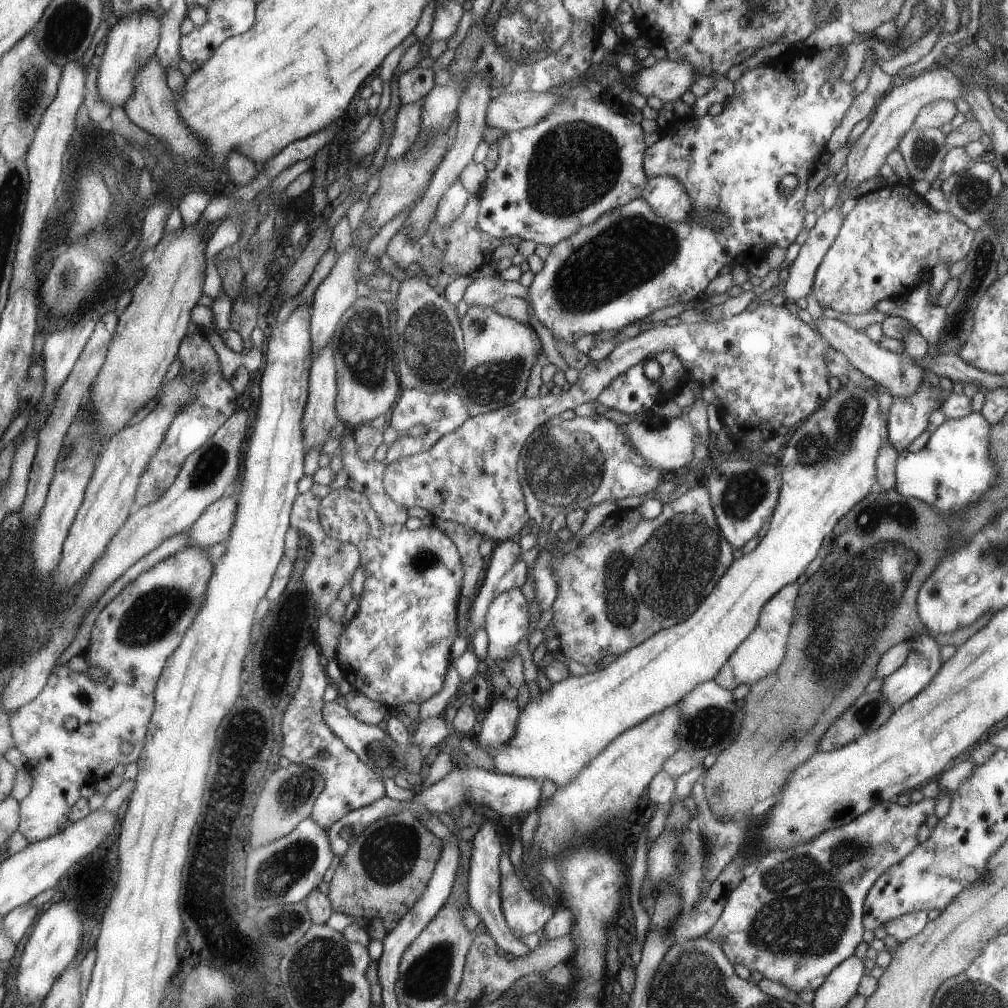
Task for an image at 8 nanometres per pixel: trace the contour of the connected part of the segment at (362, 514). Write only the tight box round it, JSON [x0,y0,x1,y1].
[320,487,465,709]

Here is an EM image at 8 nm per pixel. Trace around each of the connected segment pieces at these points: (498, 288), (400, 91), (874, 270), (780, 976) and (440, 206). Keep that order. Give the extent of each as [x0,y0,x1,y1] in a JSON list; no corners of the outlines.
[[462,277,527,306],[397,64,433,104],[810,183,974,315],[706,797,935,994],[434,178,469,227]]

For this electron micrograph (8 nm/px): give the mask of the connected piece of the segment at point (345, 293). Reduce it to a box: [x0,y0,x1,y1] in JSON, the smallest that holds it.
[311,242,359,358]

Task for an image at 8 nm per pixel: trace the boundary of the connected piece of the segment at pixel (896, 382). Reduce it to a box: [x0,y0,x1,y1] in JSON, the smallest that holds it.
[813,315,923,397]

